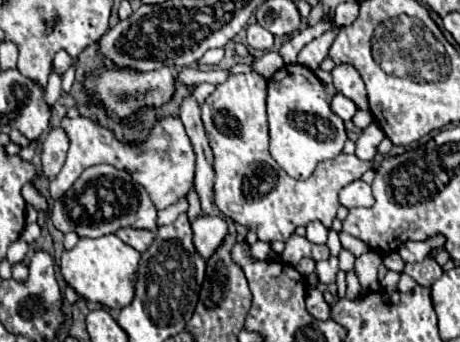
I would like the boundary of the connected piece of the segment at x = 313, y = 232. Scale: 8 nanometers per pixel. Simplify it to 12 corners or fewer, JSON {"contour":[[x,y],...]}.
{"contour":[[319,220],[307,224],[307,240],[327,242],[327,228]]}

